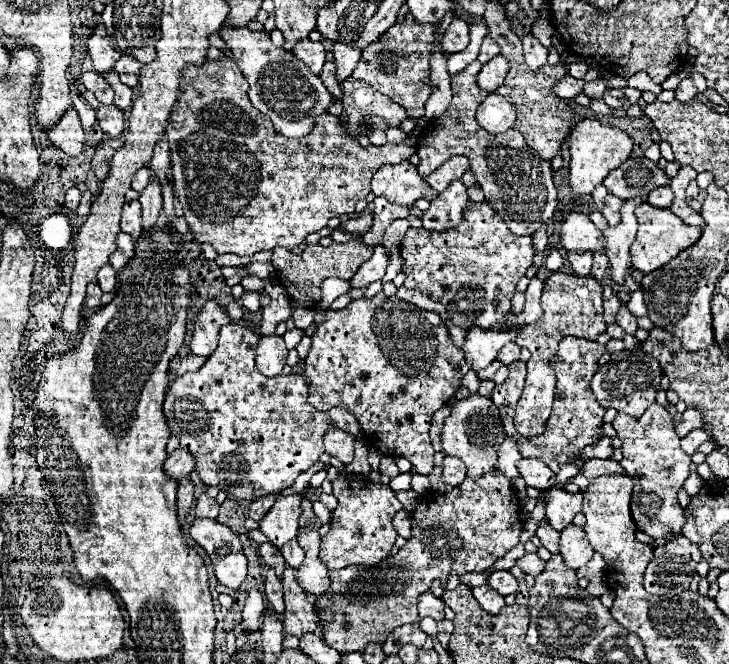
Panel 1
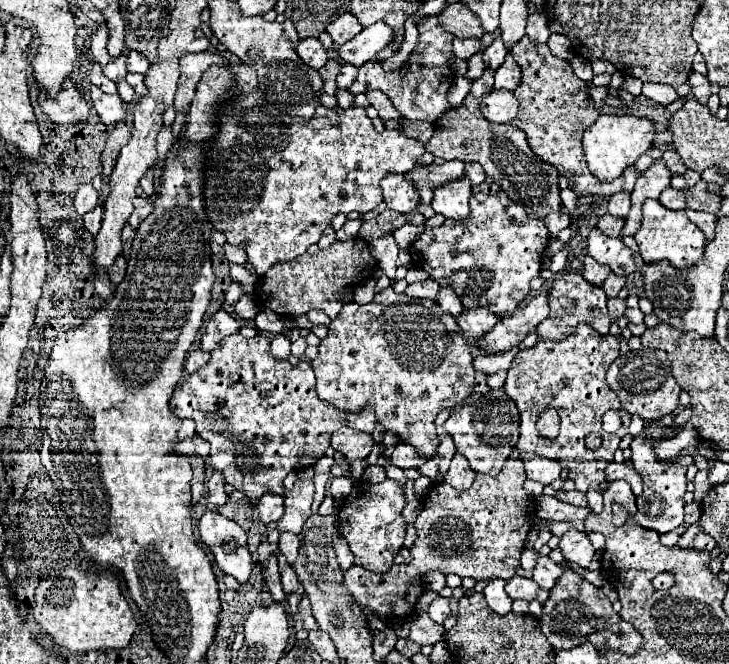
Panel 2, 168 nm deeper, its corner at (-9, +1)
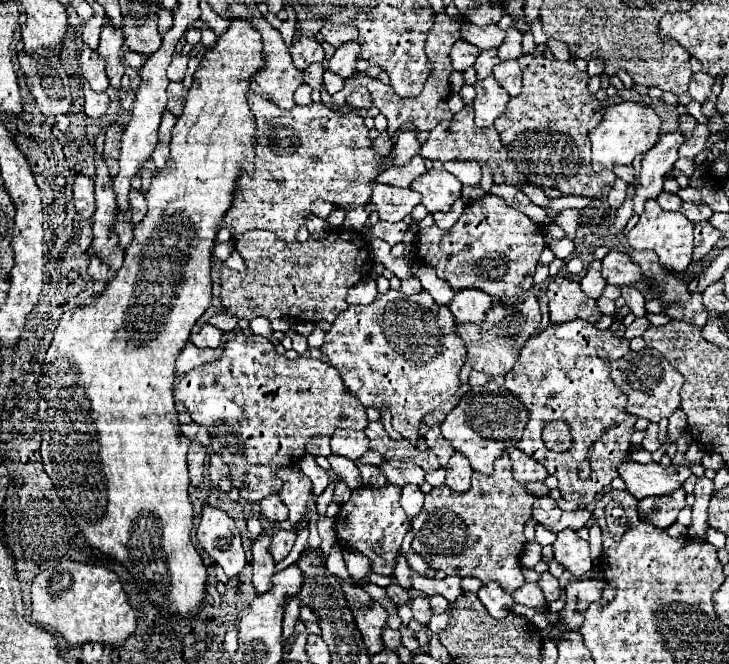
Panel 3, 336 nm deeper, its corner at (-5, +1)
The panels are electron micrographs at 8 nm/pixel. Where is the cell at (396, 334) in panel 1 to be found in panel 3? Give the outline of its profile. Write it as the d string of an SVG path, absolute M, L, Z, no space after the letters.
M390 289L370 305L350 305L338 313L320 351L340 371L350 395L364 407L388 409L394 429L412 445L420 441L418 427L424 415L458 391L458 373L466 361L466 347L456 335L450 309L436 305L426 291L404 297Z

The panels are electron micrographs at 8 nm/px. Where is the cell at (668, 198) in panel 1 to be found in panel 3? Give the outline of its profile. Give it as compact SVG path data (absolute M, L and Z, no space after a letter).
M662 191L662 195L658 195L658 203L660 203L660 207L666 209L666 211L678 211L680 205L682 205L682 199L680 199L678 195L674 195L674 193Z

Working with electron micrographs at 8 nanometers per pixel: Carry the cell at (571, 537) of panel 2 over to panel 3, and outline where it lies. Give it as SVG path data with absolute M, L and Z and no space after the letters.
M572 529L560 531L552 547L554 547L554 559L558 563L562 563L568 571L572 571L576 577L580 577L592 569L588 541L580 539L576 535L576 531L572 531Z

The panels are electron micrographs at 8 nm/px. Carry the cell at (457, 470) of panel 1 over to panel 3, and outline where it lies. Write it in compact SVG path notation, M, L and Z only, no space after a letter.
M454 453L446 467L446 485L462 493L470 489L470 477L472 477L472 467L468 459L462 453Z

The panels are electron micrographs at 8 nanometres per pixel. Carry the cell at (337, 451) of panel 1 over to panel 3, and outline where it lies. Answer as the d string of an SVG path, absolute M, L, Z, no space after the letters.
M338 429L332 435L332 453L348 457L352 461L360 459L368 451L368 439L364 431L354 431L354 429Z

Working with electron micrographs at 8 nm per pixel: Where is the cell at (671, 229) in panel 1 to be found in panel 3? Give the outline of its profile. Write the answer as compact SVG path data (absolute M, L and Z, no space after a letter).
M646 201L646 207L644 207L644 213L640 215L638 223L632 227L632 231L628 233L628 243L632 249L636 251L646 251L646 249L652 249L658 253L660 257L660 263L664 267L668 267L670 271L686 271L686 267L690 265L692 261L692 223L680 213L668 213L664 211L658 201Z

